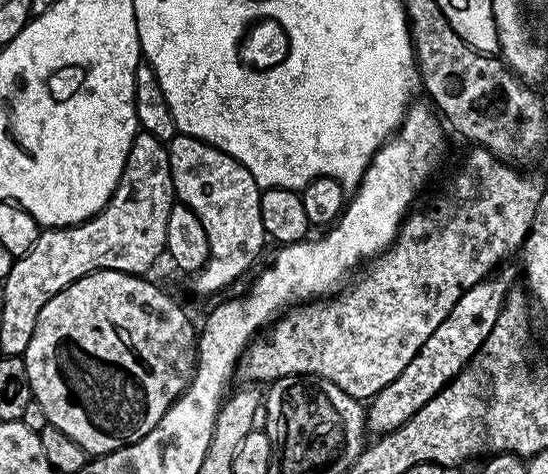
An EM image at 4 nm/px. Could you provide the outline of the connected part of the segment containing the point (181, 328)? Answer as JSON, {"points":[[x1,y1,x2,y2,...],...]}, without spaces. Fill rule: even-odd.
{"points":[[103,270,79,278,79,282,71,282,71,286,59,290,59,294,55,294,55,298,51,298,51,302,47,302,43,310,39,310,39,322,35,322,31,342,27,342,27,350,23,359,27,366,27,382,33,391,32,400,39,406,43,406,43,414,47,414,47,422,55,426,55,430,63,430,67,438,79,442,79,446,83,446,86,454,93,458,106,456,108,452,114,452,123,446,139,442,139,438,151,434,159,418,163,418,165,411,185,393,189,383,193,381,193,373,197,370,199,336,195,328,193,332,193,324,189,321,188,314,159,285,152,284,151,281,145,279,149,278,144,275,132,276,126,272]]}

